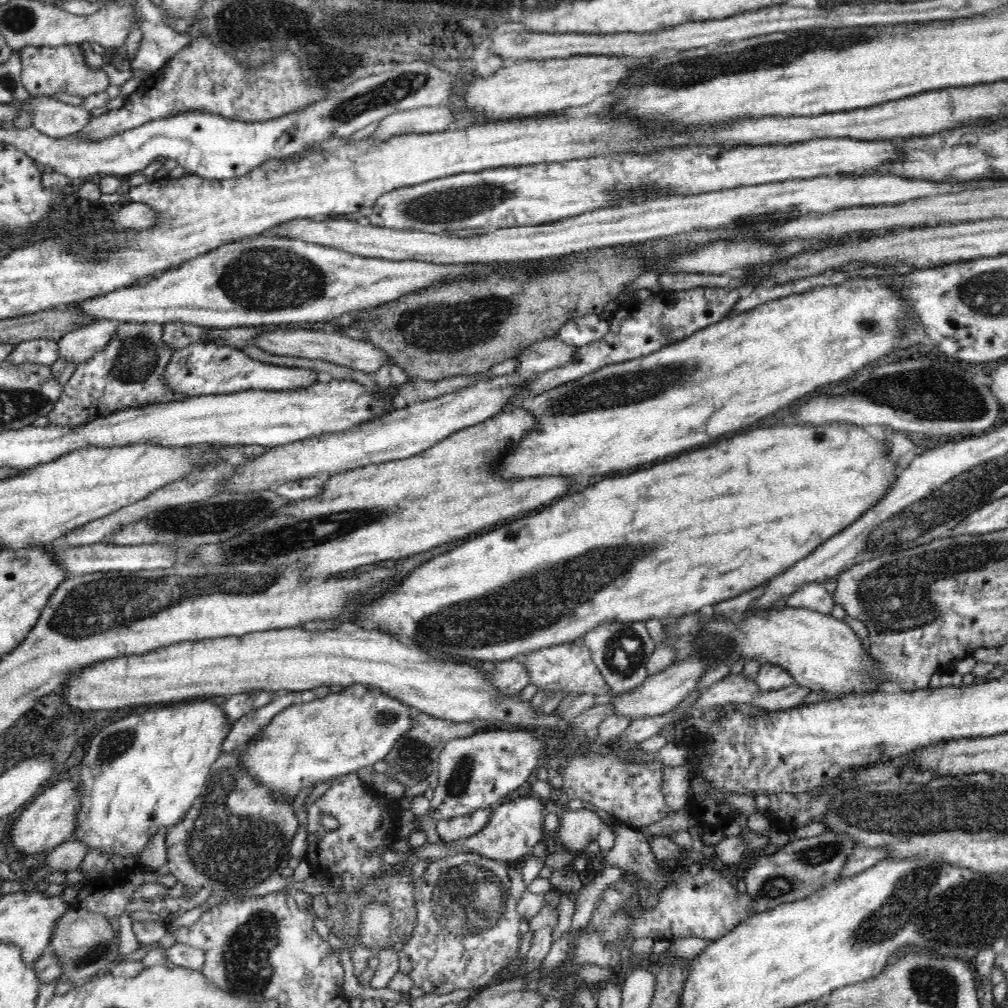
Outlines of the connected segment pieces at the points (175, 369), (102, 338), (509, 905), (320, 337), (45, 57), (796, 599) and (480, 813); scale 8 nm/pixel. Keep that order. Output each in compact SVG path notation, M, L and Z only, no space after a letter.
M198 341L178 349L166 366L166 385L188 397L230 394L244 390L290 390L312 386L321 374L308 368L286 367L256 361L242 350Z
M100 319L62 335L57 340L58 359L83 363L108 344L116 329L116 321Z
M454 854L431 862L415 880L417 925L398 952L399 970L412 979L414 986L435 995L448 994L458 988L475 991L487 985L517 958L521 944L518 926L522 919L517 911L517 901L510 894L508 865L479 854Z
M294 328L264 331L257 337L254 337L253 341L258 348L272 354L310 358L310 360L326 360L340 366L349 366L356 370L362 370L362 372L371 375L378 372L384 364L391 364L385 350L376 348L368 341L356 340L348 337L348 335L341 335L337 332L332 333L322 329Z
M81 43L64 46L25 46L19 49L21 81L31 95L52 95L62 90L87 101L106 91L108 74L101 69L86 69Z
M806 583L803 587L799 586L793 595L787 598L787 606L791 608L808 608L809 610L821 612L821 614L828 614L832 616L832 611L834 611L835 602L833 595L828 592L824 585L820 583Z
M487 807L456 818L442 819L437 822L436 830L439 837L446 843L454 842L481 831L481 828L489 821L491 812L490 807Z

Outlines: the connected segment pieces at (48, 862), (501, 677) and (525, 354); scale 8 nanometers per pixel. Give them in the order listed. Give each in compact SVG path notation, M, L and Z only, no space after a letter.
M66 840L47 852L44 864L56 872L60 871L65 874L78 869L89 852L86 844L82 844L80 841Z
M519 656L499 662L496 672L490 672L490 683L494 683L494 687L503 698L512 698L531 684L528 668Z
M546 338L534 342L518 354L516 369L529 373L543 373L560 366L566 366L574 360L576 347L557 338Z

